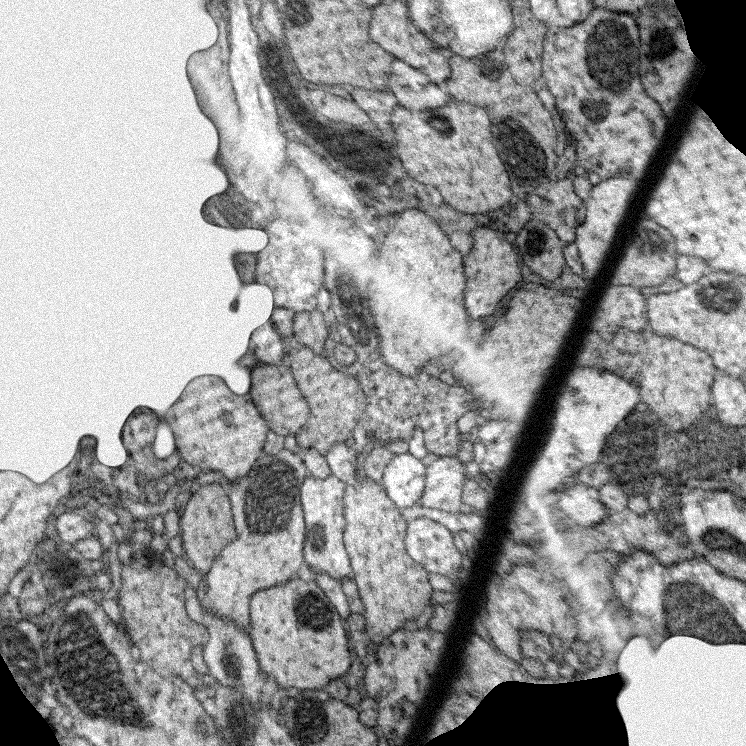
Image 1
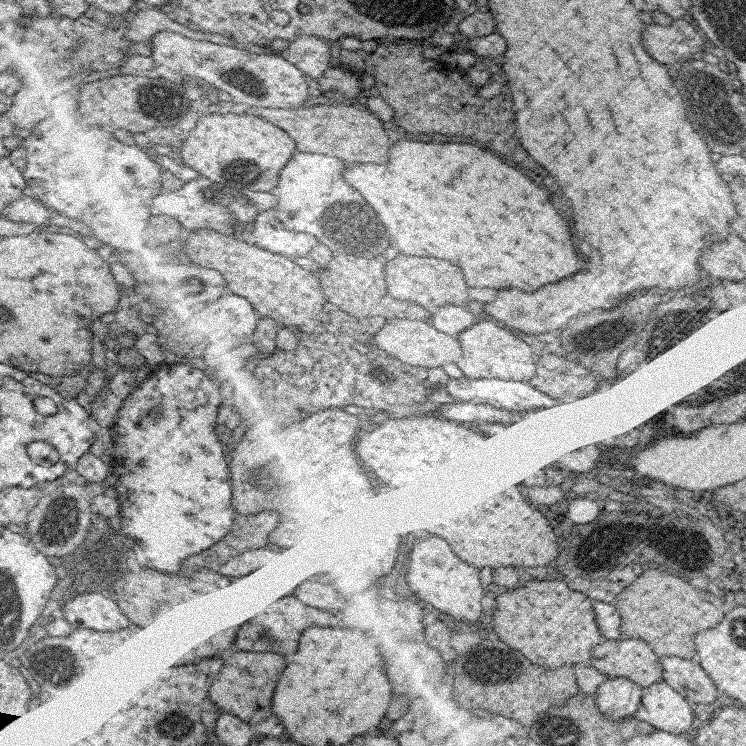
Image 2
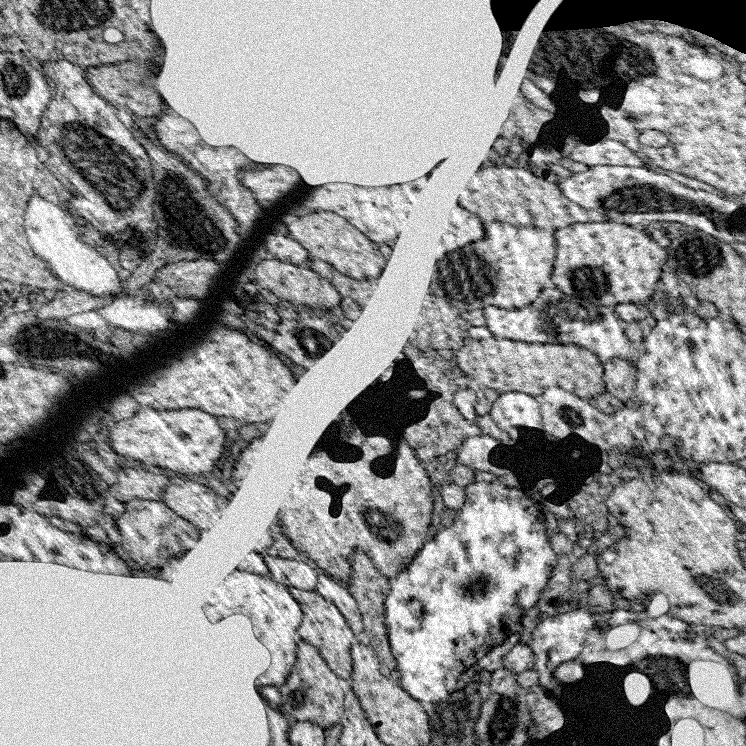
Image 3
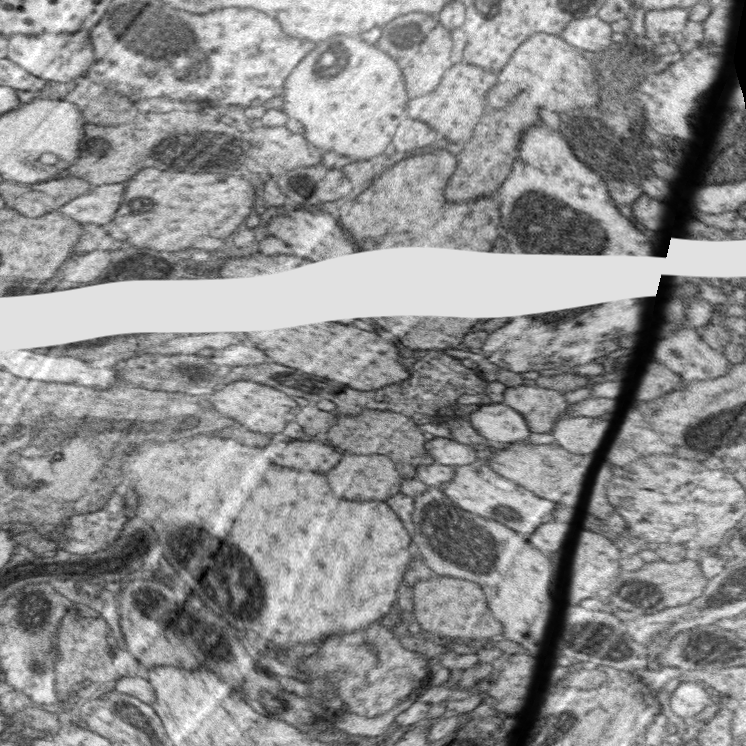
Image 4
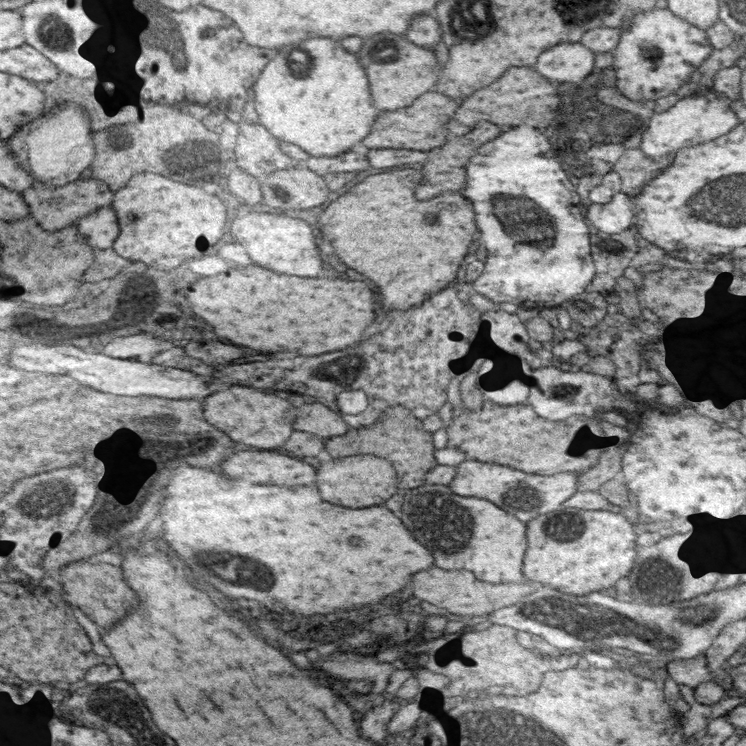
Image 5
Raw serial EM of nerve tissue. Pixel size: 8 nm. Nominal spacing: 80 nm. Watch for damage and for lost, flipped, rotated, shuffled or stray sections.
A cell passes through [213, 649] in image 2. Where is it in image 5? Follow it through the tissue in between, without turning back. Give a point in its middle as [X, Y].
[522, 98]

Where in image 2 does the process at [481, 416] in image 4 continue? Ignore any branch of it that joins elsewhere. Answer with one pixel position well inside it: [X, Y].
[229, 322]

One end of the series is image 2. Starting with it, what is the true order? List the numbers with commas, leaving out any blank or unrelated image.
2, 3, 5, 1, 4

